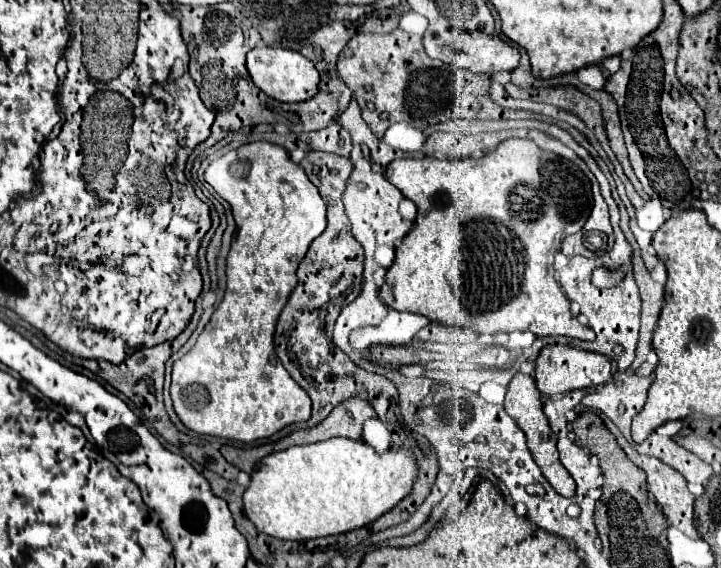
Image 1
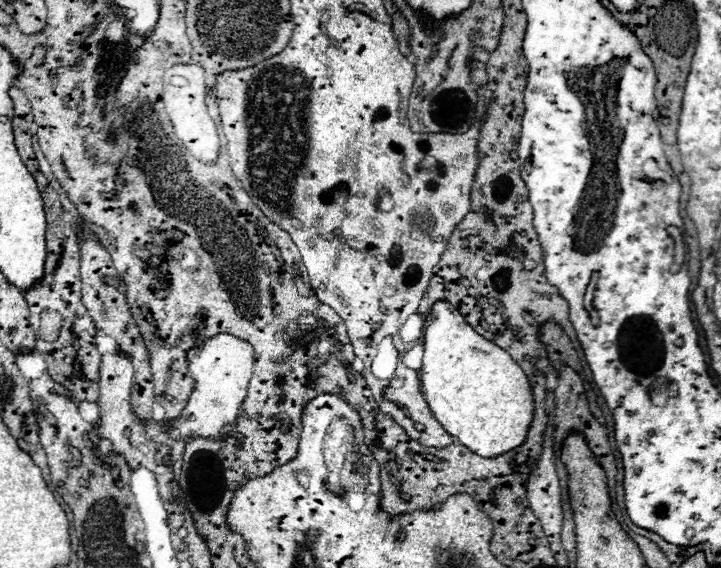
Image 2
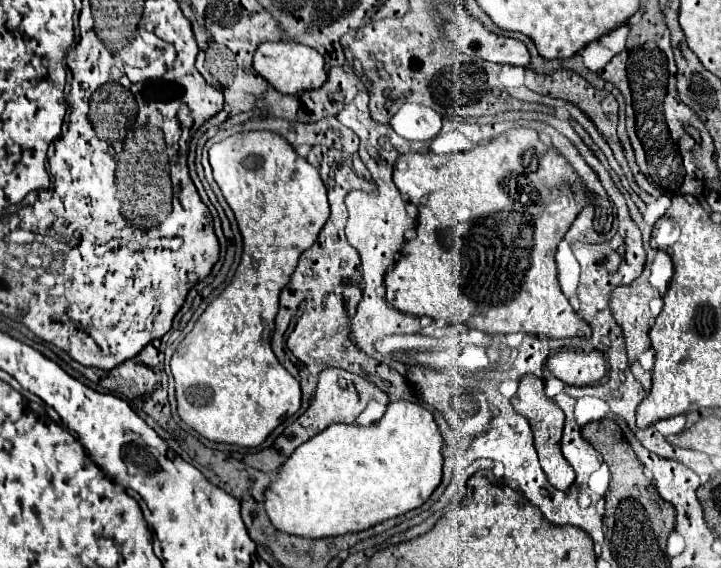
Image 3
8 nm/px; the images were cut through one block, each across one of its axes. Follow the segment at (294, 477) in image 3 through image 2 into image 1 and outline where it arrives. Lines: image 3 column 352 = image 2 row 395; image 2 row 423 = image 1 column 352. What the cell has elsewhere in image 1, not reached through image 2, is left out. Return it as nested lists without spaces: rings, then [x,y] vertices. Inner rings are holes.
[[[328,438],[322,442],[292,446],[288,450],[270,454],[260,460],[258,470],[252,472],[252,482],[244,492],[244,512],[256,528],[280,540],[310,540],[358,530],[382,514],[390,512],[404,500],[418,478],[418,462],[410,446],[392,446],[378,454],[368,442],[352,438]]]

